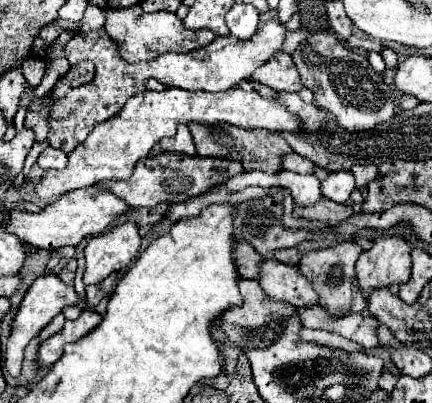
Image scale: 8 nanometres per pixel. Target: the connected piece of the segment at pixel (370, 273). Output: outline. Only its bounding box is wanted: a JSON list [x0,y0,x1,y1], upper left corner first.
[355,236,411,298]

